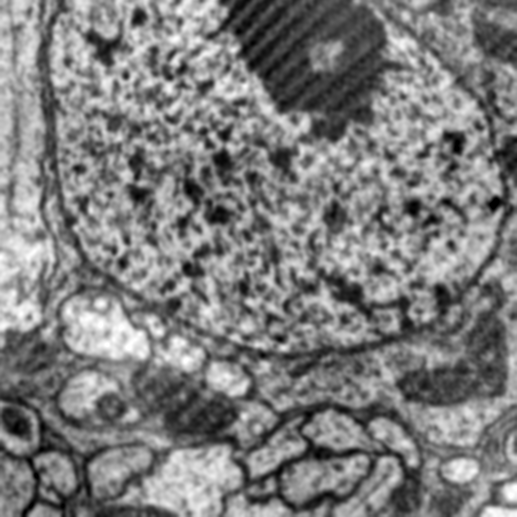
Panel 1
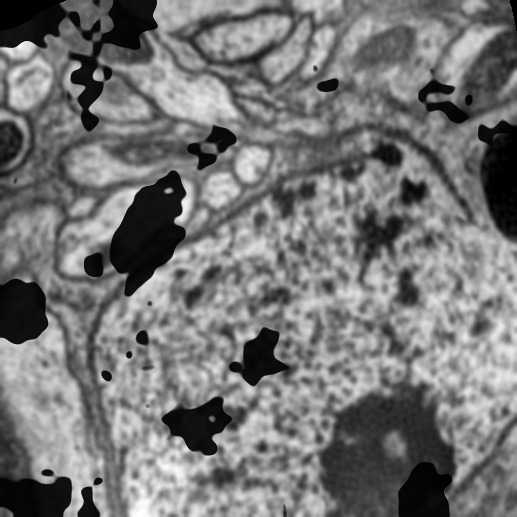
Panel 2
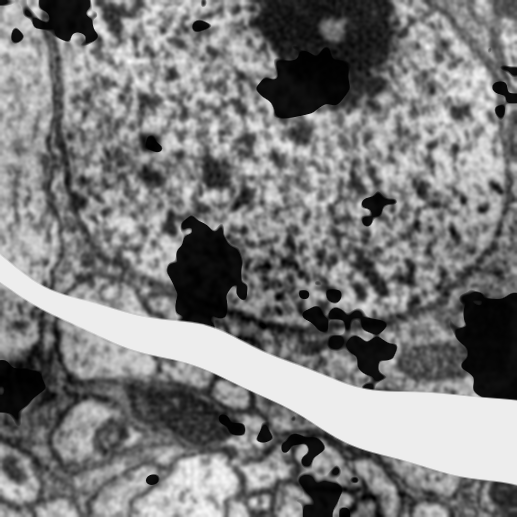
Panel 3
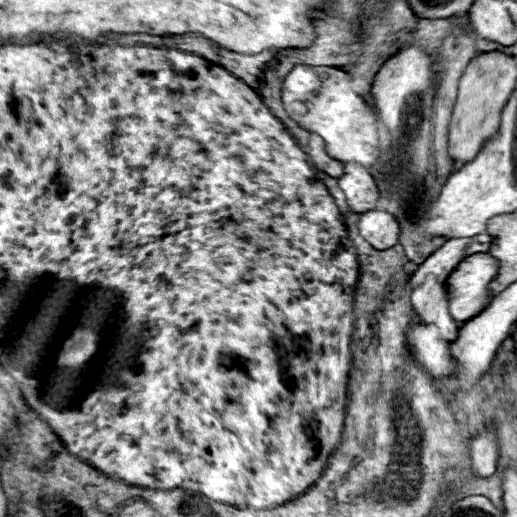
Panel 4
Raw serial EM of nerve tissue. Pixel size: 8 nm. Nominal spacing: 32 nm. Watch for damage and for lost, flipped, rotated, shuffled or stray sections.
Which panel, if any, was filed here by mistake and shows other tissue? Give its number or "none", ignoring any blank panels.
none

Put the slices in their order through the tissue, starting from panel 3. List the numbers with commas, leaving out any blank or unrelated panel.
3, 1, 4, 2

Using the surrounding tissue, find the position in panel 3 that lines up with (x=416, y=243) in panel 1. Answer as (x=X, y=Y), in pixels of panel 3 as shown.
(x=422, y=225)

